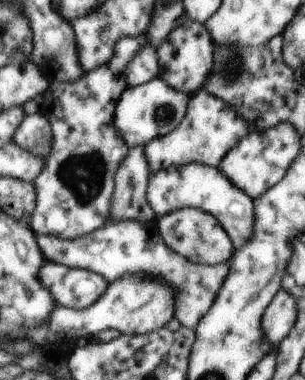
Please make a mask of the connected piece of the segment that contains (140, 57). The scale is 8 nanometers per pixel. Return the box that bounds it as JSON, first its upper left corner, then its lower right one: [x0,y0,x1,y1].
[124,43,160,86]

